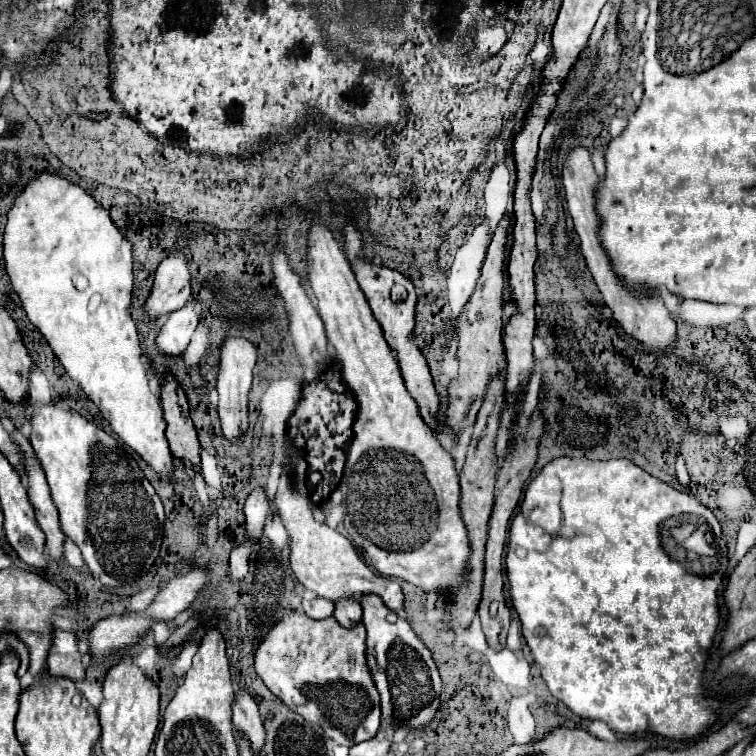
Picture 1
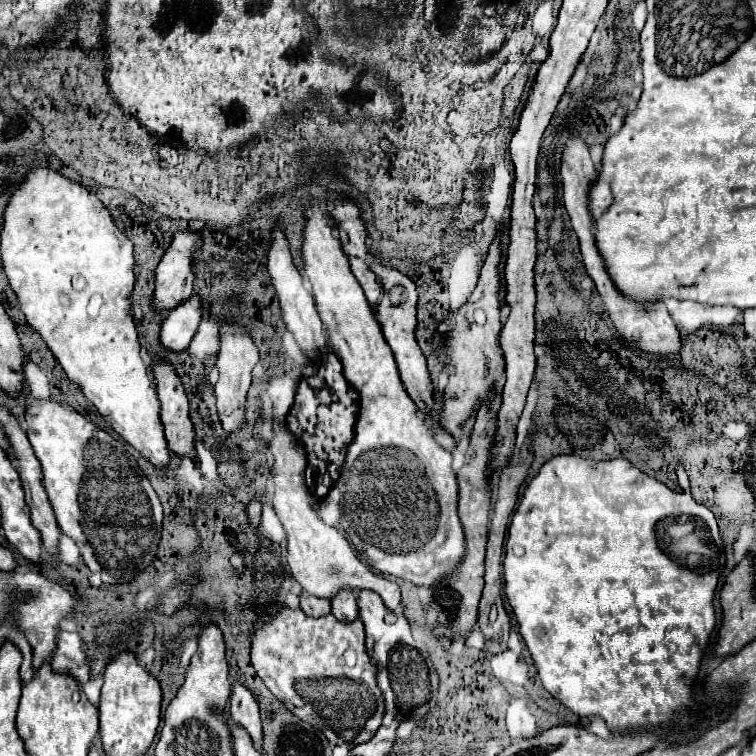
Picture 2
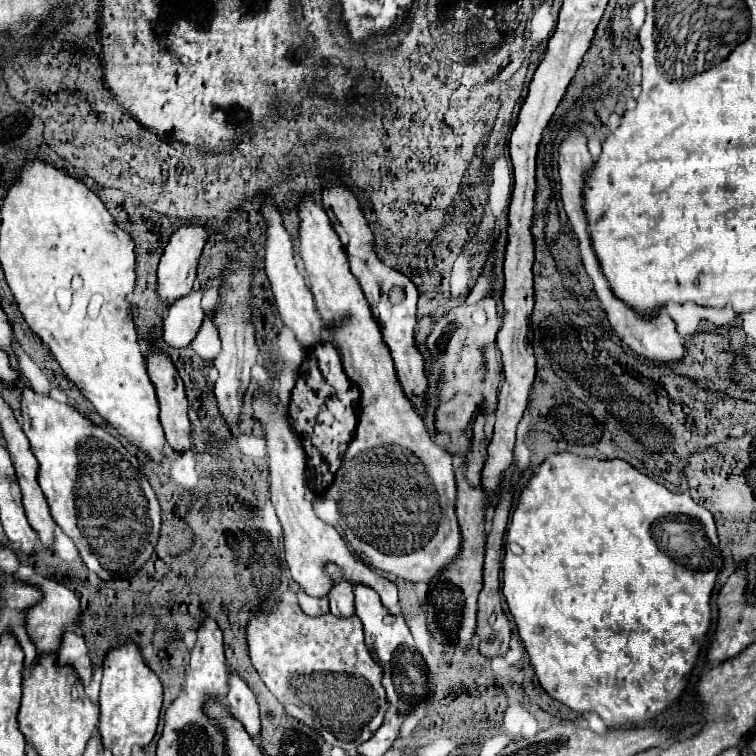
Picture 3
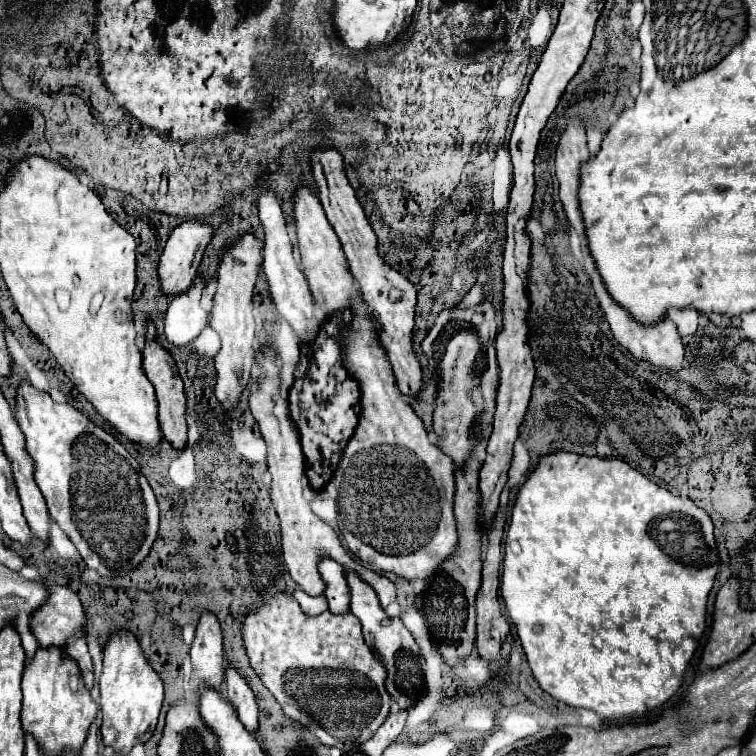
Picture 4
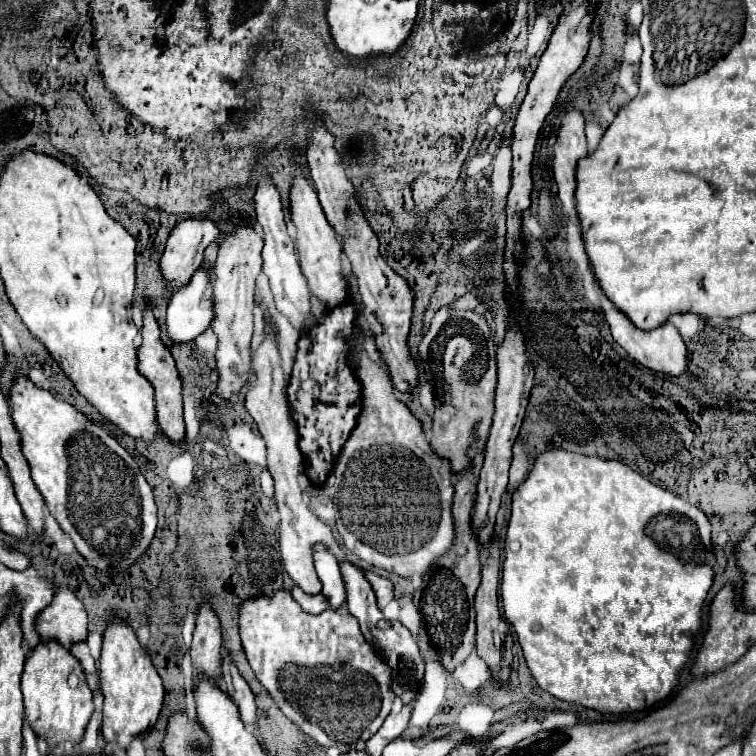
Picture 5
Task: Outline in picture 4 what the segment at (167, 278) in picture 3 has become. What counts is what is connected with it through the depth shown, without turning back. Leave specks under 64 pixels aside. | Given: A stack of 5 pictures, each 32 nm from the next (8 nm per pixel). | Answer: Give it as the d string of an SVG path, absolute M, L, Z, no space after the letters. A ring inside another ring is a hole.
M184 222L178 228L174 228L174 232L170 234L170 238L166 242L166 248L160 256L160 266L158 266L160 290L166 298L174 298L178 294L184 294L192 286L192 282L198 274L198 266L200 266L204 248L208 246L210 238L212 238L212 226L208 226L208 224Z

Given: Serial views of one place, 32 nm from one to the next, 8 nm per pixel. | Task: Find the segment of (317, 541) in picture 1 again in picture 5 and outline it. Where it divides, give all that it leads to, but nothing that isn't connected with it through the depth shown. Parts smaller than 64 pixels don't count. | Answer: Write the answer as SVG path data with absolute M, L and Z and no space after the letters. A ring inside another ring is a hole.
M266 330L266 338L252 350L252 368L256 370L252 386L246 394L246 410L254 418L260 428L260 434L268 448L268 472L274 478L274 500L280 512L280 552L282 562L290 578L306 592L306 594L320 594L320 578L316 576L316 568L312 564L312 548L316 544L324 544L340 562L346 560L338 540L332 534L332 528L322 522L304 500L304 492L300 486L300 466L302 466L302 452L298 448L298 432L294 420L290 418L288 400L284 396L284 374L280 366L280 350L272 330ZM364 570L364 576L366 576L366 580L372 584L372 588L376 592L378 606L384 608L394 598L394 586L392 586L392 582L388 578L382 578L382 576L370 572L370 570Z

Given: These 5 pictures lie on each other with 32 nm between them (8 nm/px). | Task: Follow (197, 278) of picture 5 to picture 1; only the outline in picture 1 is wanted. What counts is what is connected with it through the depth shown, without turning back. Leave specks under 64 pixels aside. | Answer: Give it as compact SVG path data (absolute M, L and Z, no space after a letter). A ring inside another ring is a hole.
M188 302L184 308L172 312L156 336L156 348L166 356L180 356L198 326L198 312L194 302Z

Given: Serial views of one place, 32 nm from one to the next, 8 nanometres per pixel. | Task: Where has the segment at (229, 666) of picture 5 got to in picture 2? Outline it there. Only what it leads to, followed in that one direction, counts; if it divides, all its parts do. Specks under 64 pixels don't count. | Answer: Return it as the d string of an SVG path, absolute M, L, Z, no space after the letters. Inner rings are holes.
M234 682L232 684L232 696L230 696L230 714L232 714L232 722L242 726L256 748L262 748L262 724L260 724L260 714L258 714L258 702L252 696L252 692L240 684Z

